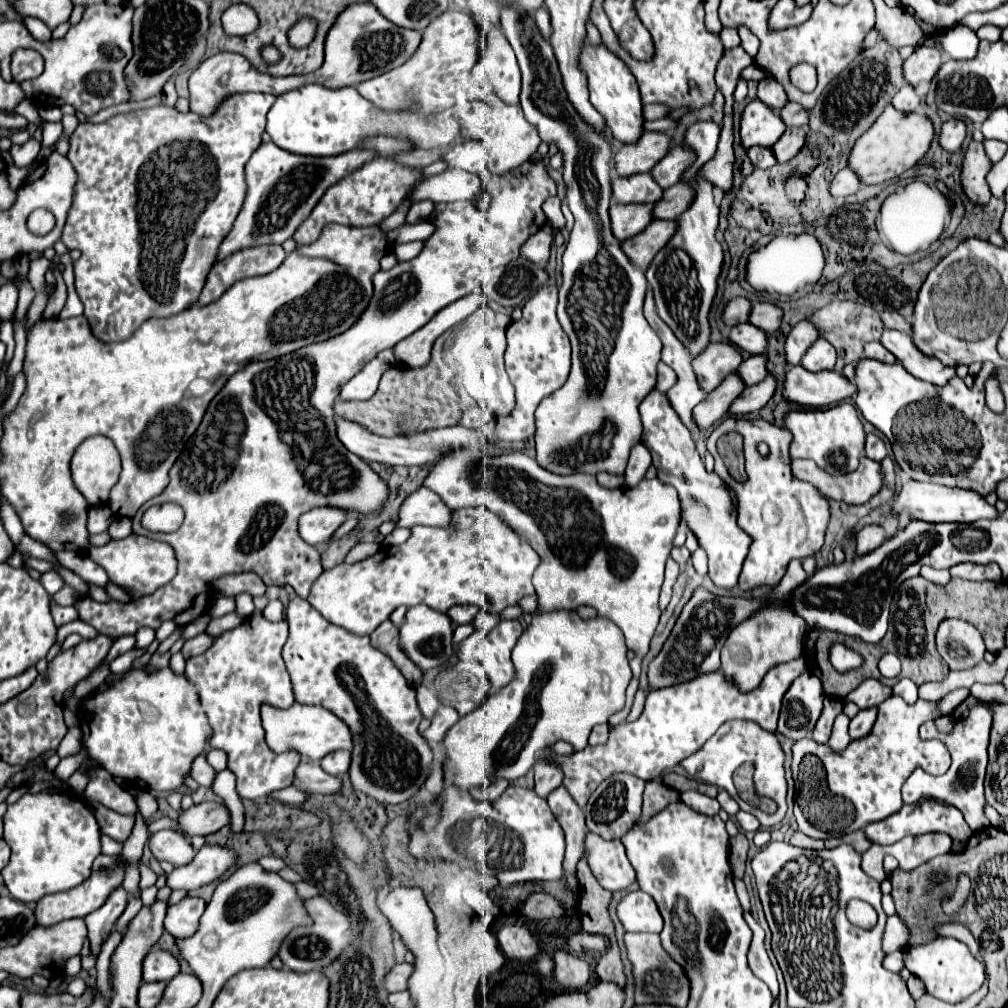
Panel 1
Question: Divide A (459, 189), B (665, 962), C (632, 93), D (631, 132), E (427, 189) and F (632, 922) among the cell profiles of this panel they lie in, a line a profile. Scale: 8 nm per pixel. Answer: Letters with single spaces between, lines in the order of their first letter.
A E
B
C D
F

